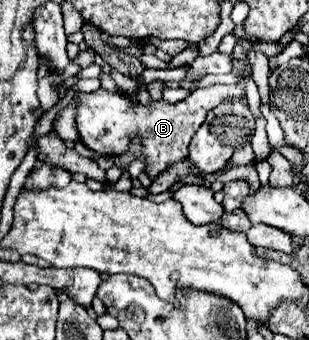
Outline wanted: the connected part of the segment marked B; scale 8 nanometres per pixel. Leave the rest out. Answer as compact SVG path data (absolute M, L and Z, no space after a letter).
M215 84L215 86L209 86L209 88L197 88L193 90L185 100L177 102L177 104L169 104L165 100L157 100L157 102L151 102L149 106L141 106L137 102L131 102L123 92L107 92L103 88L95 90L95 92L79 92L79 97L82 99L81 108L81 142L91 148L93 152L101 154L101 156L121 156L129 150L129 144L135 136L141 138L141 158L145 158L145 172L151 180L155 180L169 162L177 162L177 160L183 160L187 158L187 146L189 146L189 140L193 138L193 134L197 132L197 128L203 124L205 120L205 114L215 106L215 104L221 104L225 98L239 98L245 94L243 88L239 86L221 86L221 84Z

